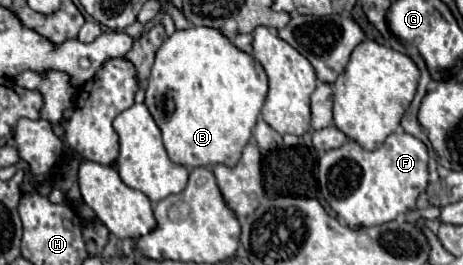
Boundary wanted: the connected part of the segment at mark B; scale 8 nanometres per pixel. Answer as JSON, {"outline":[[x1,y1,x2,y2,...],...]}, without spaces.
{"outline":[[212,27,176,29,156,51,152,73,146,81,146,107,162,131,164,147,174,163,188,169,218,165,236,165,244,145,252,137,262,103,268,93,268,77,262,65,250,55,240,51,228,37]]}

